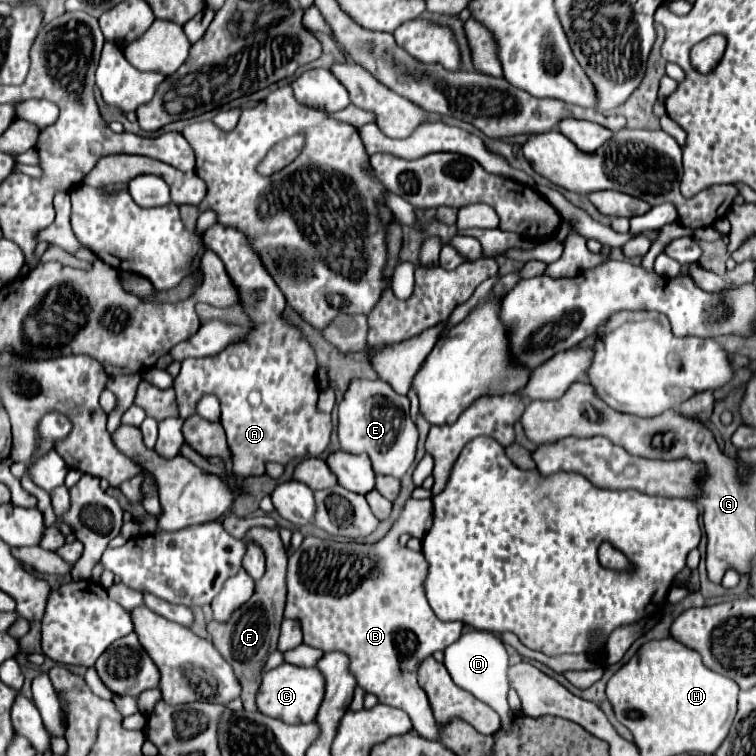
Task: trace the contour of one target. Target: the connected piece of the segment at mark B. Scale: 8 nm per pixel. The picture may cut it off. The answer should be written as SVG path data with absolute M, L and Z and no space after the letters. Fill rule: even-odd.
M408 499L400 519L394 523L390 533L376 545L356 545L356 543L338 543L338 541L324 541L318 537L306 537L300 545L300 549L290 555L288 559L288 601L286 601L286 613L284 617L298 619L304 631L304 643L322 651L344 651L350 657L350 671L356 677L358 685L366 691L378 697L380 703L398 707L408 713L412 719L414 729L424 739L436 741L440 737L440 725L436 723L432 715L432 707L428 703L428 697L424 689L418 685L418 665L430 657L436 651L444 651L448 645L458 641L462 635L462 623L458 621L440 621L434 611L430 609L422 581L426 577L426 559L422 553L414 553L410 549L402 549L398 545L398 537L409 534L411 537L422 539L432 527L434 517L434 505L430 499ZM350 567L350 575L346 569ZM346 579L356 585L348 585ZM340 589L346 589L344 595Z

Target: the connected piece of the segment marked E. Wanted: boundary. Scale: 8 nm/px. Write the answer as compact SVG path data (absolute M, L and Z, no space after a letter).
M354 379L338 407L338 437L344 451L360 455L366 453L372 461L376 475L390 475L402 479L414 463L418 429L410 421L410 401L398 395L386 381Z

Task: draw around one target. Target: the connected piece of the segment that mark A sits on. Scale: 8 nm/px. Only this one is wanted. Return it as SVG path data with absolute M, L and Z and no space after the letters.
M216 223L204 231L202 241L226 265L240 291L240 303L256 321L256 327L242 343L228 345L214 357L182 361L182 369L174 379L180 417L190 417L198 399L214 393L220 399L220 423L232 449L232 469L242 477L264 475L266 463L288 465L290 461L320 457L330 443L332 423L328 413L316 409L318 363L314 351L306 337L280 317L286 309L282 291L270 279L260 255L240 229Z

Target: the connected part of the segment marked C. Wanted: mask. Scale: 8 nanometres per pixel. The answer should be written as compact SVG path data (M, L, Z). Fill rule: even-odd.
M282 663L276 669L266 671L258 691L258 709L260 713L280 719L284 723L310 723L316 719L318 709L324 699L324 675L316 667L296 667Z

